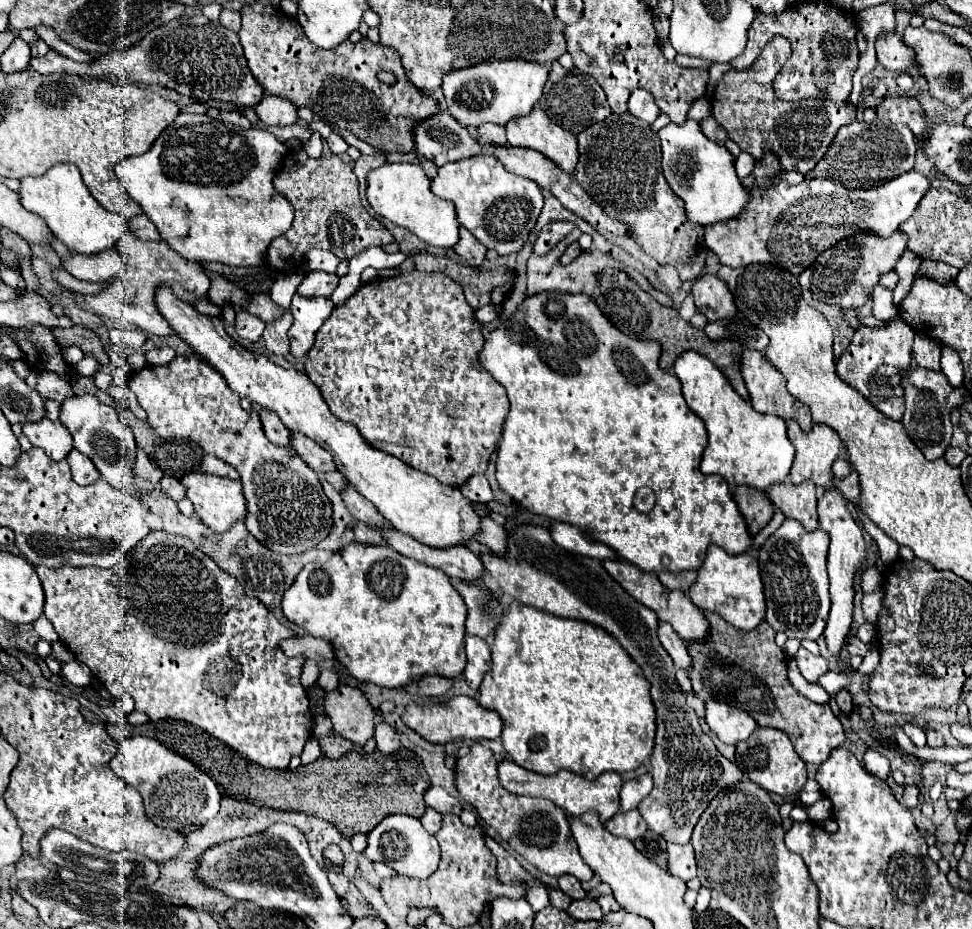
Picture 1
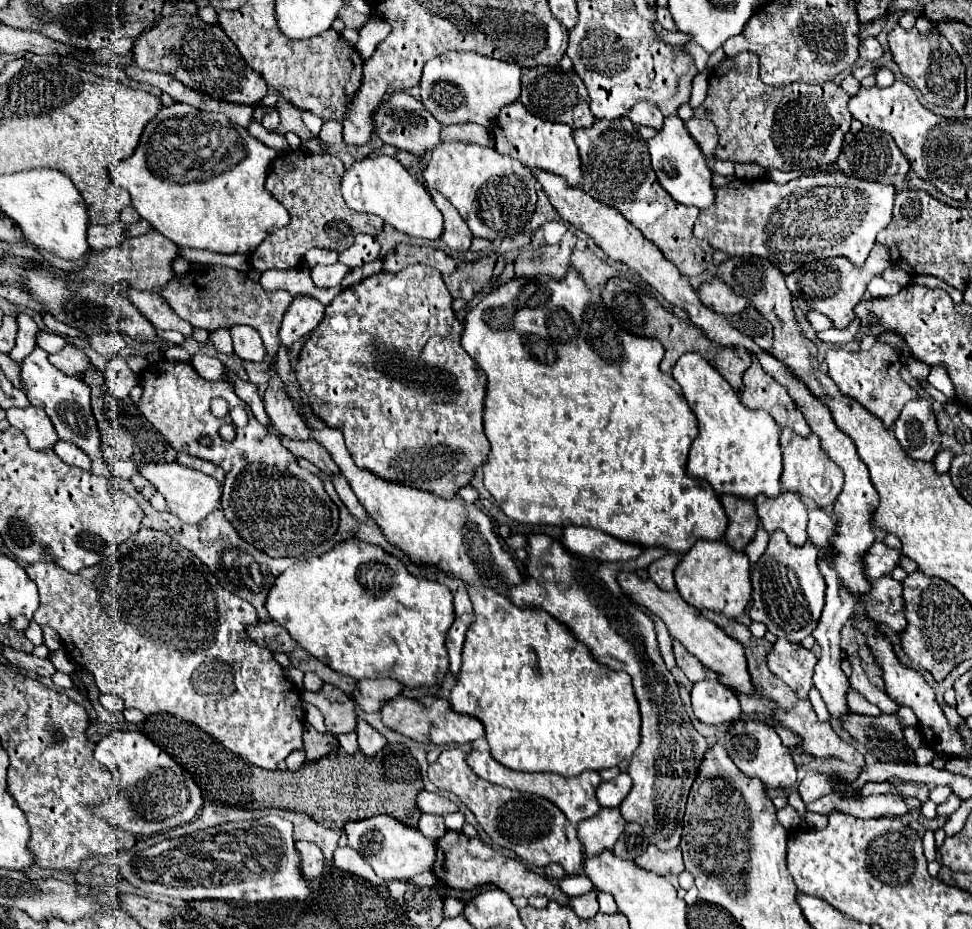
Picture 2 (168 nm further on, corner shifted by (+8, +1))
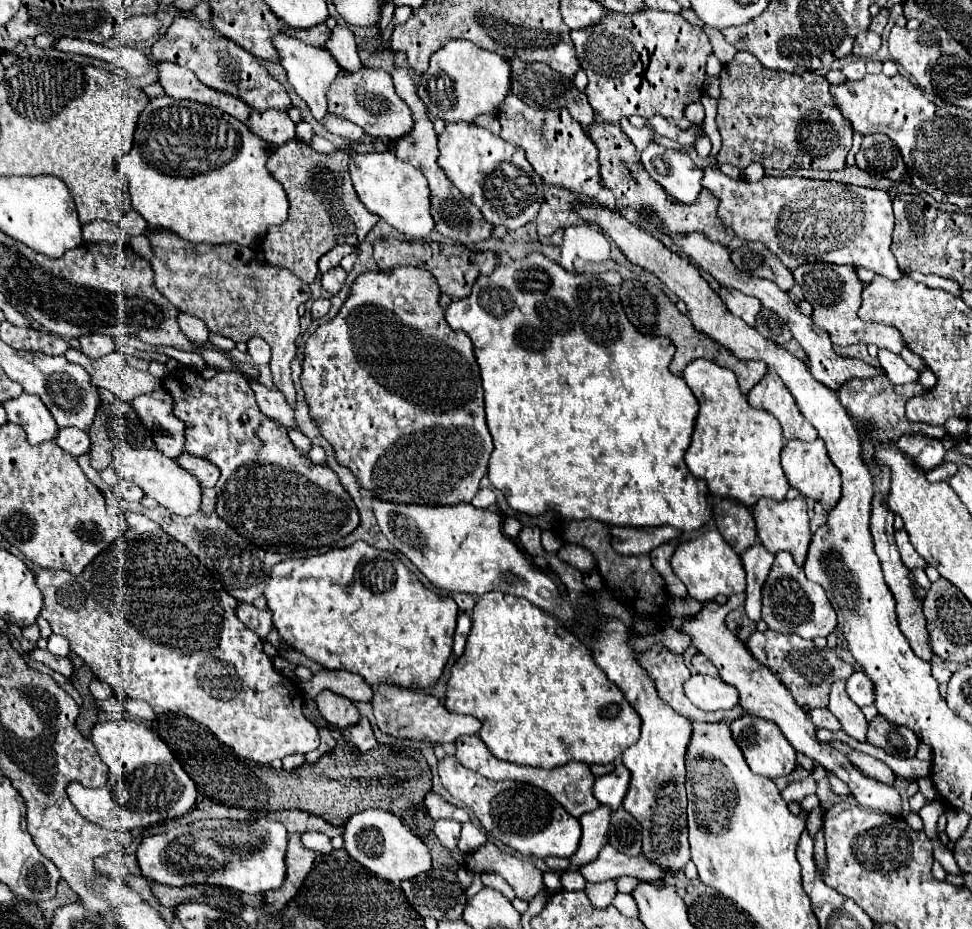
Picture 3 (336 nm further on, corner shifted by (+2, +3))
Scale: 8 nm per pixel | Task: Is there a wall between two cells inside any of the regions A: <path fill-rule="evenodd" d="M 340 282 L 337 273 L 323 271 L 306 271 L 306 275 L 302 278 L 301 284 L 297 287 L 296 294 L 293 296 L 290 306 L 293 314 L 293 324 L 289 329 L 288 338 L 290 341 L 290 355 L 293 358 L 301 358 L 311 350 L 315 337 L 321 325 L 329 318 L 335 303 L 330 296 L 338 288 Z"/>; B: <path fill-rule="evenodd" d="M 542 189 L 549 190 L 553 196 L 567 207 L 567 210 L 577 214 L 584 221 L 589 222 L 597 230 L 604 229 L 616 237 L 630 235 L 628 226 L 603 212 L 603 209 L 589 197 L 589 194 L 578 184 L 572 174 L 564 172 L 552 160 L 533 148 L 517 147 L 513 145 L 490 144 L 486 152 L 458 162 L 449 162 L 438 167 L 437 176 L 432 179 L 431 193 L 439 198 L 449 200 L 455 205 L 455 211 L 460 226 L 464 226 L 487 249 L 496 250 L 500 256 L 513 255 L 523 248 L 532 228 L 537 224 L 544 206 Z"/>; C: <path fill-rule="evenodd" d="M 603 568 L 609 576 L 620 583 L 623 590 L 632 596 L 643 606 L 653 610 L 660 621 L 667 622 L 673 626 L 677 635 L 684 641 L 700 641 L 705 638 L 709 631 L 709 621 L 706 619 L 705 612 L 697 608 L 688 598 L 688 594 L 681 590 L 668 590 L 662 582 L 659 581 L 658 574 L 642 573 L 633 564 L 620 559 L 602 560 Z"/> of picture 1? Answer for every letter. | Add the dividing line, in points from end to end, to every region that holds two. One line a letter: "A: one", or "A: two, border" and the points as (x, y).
A: two, border (296, 294), (301, 296), (322, 295), (329, 297)
B: two, border (486, 151), (488, 154), (492, 154), (509, 171), (533, 179), (542, 188)
C: one

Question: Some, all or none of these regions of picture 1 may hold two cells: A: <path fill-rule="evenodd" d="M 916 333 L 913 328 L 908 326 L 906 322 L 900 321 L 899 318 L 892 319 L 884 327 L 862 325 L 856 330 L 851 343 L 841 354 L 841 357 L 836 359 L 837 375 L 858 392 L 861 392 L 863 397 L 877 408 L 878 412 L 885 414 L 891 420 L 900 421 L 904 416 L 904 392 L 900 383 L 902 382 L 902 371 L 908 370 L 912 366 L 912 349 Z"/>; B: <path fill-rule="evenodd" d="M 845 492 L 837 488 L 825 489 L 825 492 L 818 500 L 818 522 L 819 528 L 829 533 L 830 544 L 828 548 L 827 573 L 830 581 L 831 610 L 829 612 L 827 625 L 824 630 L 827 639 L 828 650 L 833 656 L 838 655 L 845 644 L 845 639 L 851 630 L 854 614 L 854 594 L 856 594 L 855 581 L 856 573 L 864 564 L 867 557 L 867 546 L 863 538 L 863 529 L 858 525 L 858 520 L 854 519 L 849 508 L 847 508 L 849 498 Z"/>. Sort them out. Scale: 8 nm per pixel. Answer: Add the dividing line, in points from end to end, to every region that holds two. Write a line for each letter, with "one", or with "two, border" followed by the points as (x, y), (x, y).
A: one
B: one

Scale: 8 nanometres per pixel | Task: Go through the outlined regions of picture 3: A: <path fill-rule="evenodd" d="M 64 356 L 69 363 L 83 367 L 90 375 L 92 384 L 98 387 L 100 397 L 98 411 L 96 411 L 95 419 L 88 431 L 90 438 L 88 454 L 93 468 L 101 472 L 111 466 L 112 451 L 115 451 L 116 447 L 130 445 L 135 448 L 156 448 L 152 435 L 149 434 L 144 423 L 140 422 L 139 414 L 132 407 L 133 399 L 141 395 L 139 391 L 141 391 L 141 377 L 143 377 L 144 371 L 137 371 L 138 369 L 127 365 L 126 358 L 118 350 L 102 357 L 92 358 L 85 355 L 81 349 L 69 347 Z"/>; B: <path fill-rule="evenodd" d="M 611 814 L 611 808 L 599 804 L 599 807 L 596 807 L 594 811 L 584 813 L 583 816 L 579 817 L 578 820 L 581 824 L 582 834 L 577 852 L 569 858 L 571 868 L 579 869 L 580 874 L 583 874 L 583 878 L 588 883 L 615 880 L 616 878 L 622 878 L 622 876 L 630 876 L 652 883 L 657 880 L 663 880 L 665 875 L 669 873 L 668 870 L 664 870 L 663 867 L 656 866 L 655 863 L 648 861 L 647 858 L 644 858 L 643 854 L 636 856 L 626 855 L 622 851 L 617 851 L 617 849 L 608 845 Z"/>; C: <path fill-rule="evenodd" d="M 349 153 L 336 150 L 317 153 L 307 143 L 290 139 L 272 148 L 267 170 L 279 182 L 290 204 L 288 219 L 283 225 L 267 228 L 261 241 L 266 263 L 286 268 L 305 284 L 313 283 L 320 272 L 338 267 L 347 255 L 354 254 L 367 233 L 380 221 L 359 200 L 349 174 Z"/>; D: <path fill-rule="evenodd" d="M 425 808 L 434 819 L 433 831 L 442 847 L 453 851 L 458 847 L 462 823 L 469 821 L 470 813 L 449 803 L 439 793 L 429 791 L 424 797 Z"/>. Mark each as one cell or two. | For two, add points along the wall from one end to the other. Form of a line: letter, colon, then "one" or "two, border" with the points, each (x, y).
A: two, border (98, 390), (107, 389), (122, 401), (131, 402)
B: two, border (607, 843), (598, 852), (594, 860), (583, 863), (579, 868)
C: two, border (355, 249), (350, 244), (336, 244), (317, 262), (317, 269), (319, 271)
D: two, border (434, 820), (449, 818), (461, 824)

